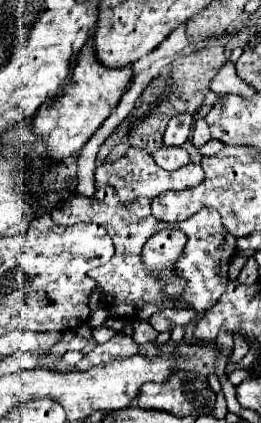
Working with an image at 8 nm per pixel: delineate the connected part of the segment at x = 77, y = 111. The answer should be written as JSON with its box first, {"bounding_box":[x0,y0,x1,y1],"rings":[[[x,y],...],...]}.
{"bounding_box":[34,36,132,160],"rings":[[[92,36],[84,44],[78,64],[72,72],[74,84],[64,88],[62,96],[46,100],[40,108],[38,114],[34,116],[34,130],[38,136],[46,138],[48,144],[48,156],[52,160],[62,160],[68,158],[72,152],[80,150],[92,134],[102,126],[102,122],[112,114],[112,110],[118,106],[122,94],[132,82],[132,66],[122,66],[122,68],[108,68],[96,58],[94,50],[94,40]]]}

